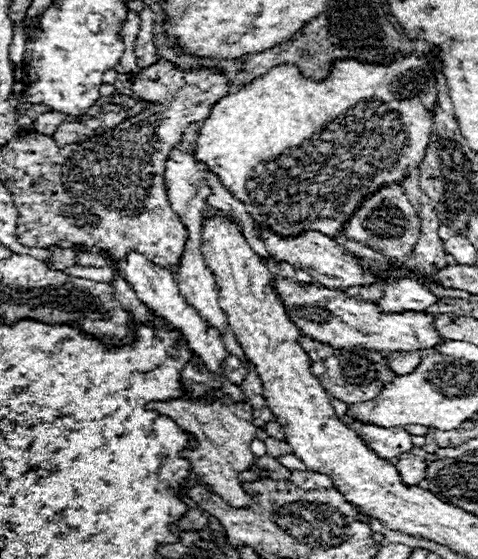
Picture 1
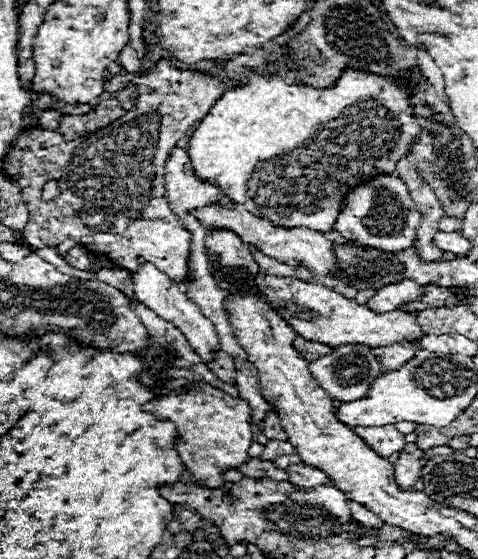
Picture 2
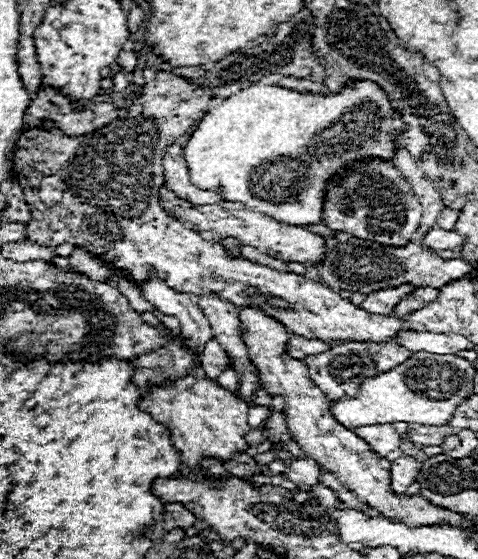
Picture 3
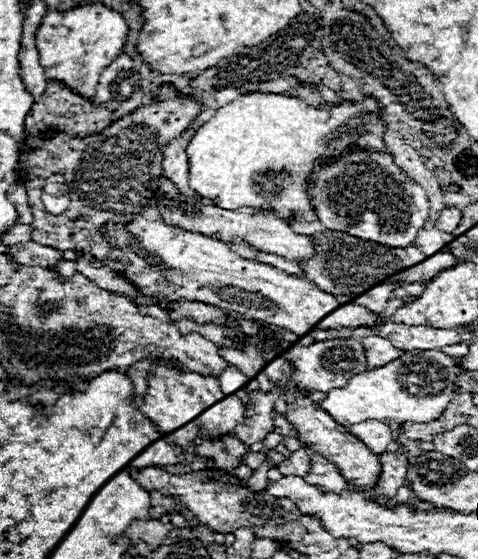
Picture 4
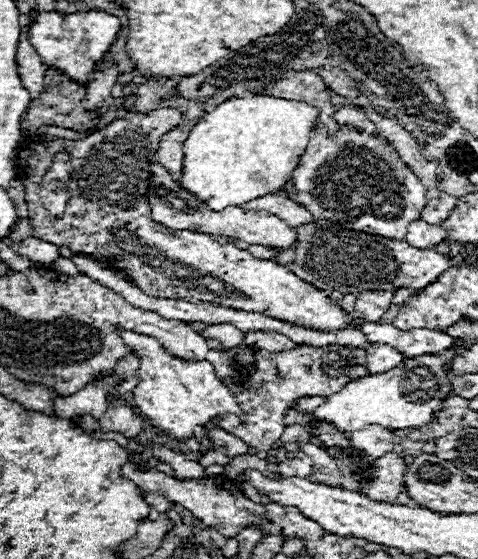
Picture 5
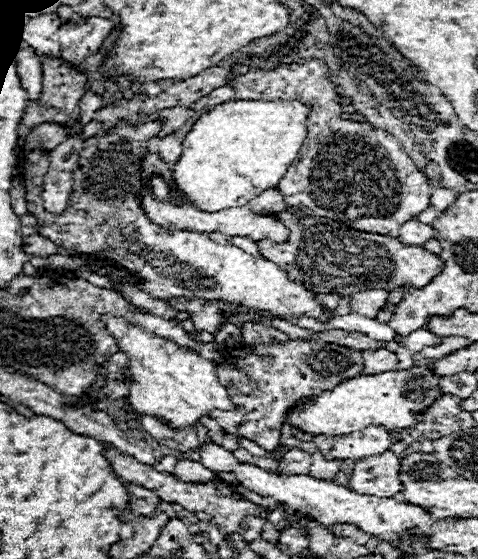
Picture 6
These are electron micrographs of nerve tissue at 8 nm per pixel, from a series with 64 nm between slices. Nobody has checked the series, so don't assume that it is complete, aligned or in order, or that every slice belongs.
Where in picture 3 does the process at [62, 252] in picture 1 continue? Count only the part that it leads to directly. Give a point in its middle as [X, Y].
[90, 265]

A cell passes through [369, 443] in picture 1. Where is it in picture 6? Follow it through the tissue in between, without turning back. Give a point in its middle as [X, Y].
[374, 440]

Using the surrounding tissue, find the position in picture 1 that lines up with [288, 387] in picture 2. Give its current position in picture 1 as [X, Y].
[287, 385]

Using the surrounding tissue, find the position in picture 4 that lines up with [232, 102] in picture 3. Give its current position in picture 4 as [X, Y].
[234, 104]

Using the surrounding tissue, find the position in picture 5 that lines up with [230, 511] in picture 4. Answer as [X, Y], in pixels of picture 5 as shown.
[234, 516]

